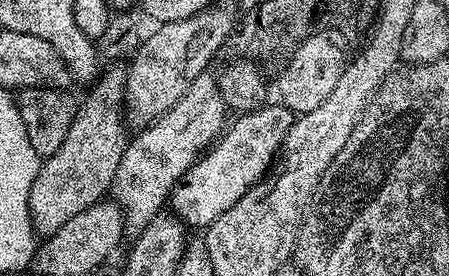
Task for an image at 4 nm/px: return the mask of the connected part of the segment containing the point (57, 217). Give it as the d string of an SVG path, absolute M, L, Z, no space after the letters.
M104 69L88 89L92 90L78 103L73 125L65 136L65 144L61 144L53 156L42 159L37 180L33 180L33 188L29 188L29 212L36 235L46 236L57 232L57 228L61 228L61 224L66 224L72 216L77 216L77 212L85 212L85 208L104 201L106 194L103 193L106 190L108 193L114 187L117 168L129 141L129 127L125 121L126 85L126 69Z

